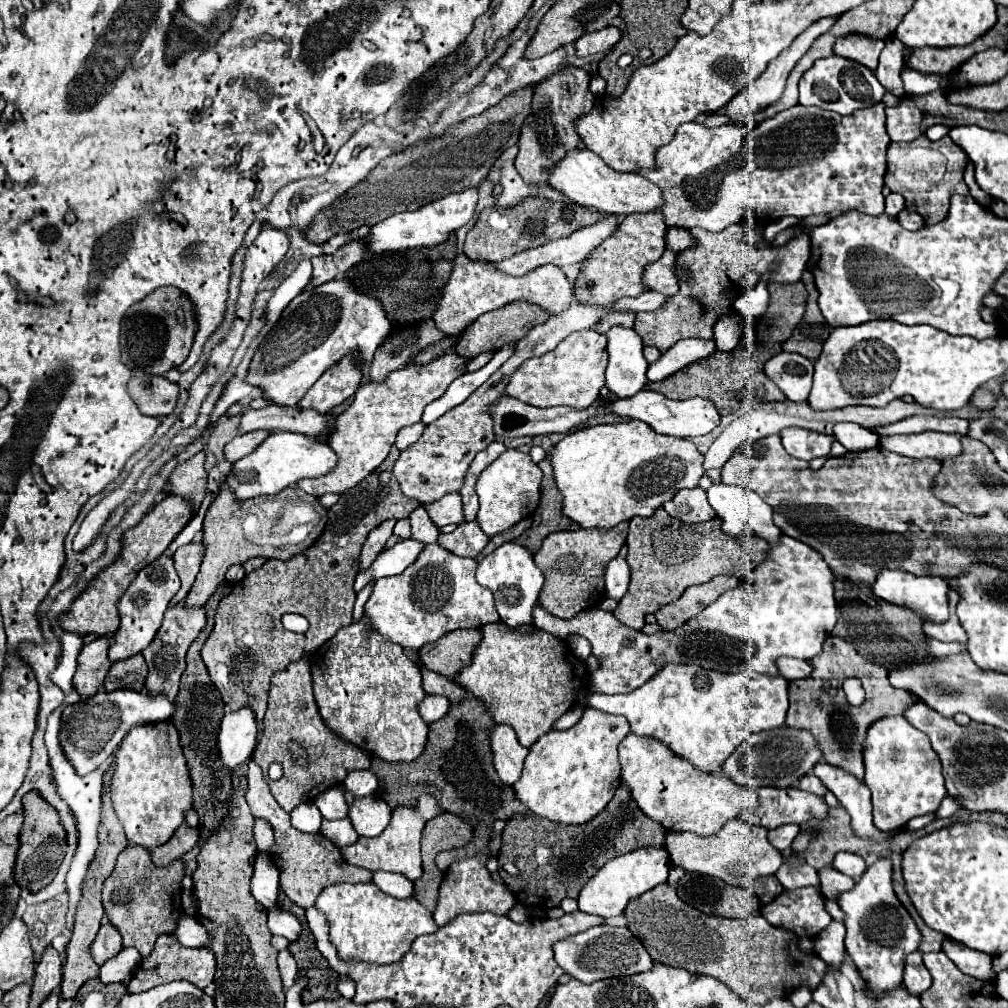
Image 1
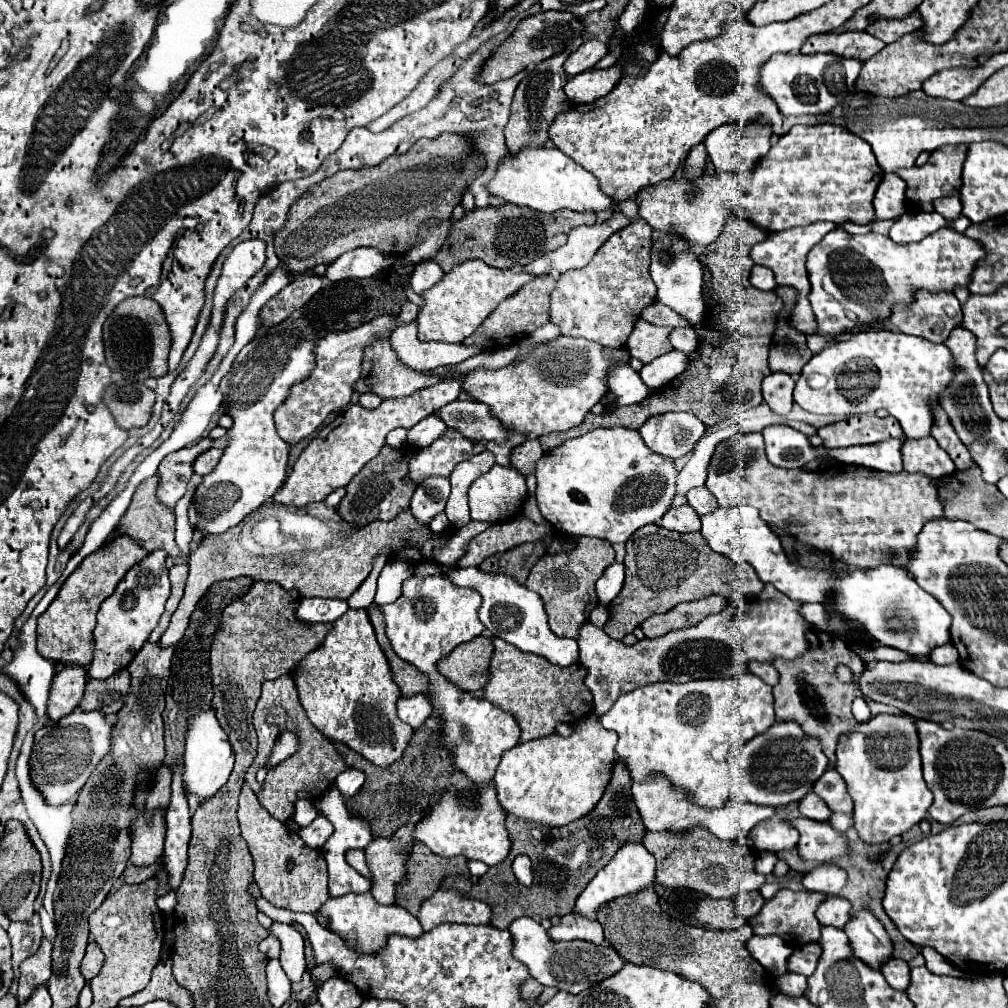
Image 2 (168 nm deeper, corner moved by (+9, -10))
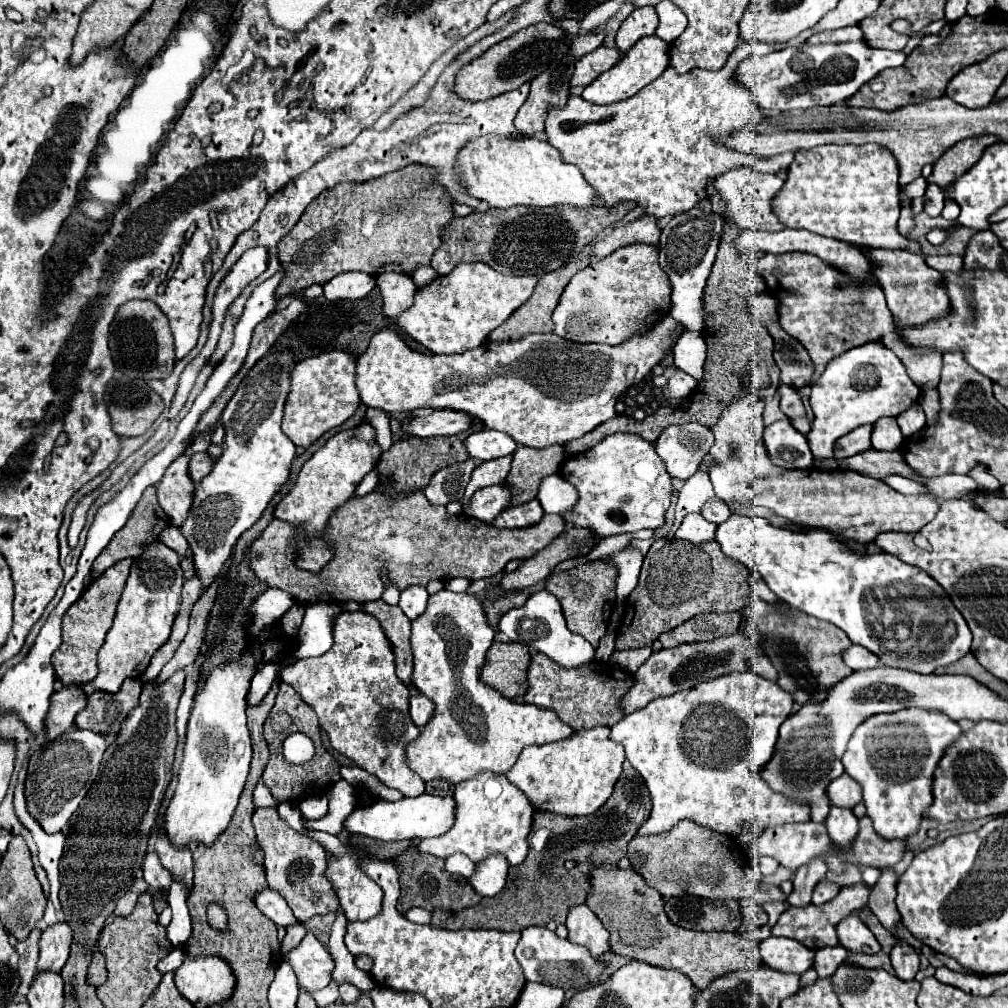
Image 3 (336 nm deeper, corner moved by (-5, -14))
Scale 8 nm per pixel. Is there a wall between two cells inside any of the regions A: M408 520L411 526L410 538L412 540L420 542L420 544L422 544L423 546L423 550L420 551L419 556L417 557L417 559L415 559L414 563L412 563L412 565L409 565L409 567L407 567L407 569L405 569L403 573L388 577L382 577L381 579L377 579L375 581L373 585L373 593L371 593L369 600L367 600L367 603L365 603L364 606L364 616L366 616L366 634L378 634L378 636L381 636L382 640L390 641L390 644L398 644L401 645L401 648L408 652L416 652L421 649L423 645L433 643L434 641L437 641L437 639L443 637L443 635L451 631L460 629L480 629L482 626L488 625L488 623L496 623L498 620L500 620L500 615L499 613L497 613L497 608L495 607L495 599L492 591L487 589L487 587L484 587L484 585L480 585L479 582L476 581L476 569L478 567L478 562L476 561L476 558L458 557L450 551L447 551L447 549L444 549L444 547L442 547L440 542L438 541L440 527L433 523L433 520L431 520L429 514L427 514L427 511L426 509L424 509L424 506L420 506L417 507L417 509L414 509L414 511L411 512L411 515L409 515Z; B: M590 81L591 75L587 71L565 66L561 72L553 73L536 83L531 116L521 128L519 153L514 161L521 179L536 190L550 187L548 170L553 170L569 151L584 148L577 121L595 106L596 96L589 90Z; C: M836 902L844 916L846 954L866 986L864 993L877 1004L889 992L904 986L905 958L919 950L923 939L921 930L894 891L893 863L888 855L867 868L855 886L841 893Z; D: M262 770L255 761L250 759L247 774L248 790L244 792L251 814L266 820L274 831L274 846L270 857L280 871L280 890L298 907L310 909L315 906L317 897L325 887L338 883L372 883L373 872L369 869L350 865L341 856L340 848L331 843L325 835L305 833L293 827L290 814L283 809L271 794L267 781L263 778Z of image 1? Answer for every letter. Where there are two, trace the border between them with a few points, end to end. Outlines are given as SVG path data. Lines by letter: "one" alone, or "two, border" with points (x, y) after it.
A: one
B: one
C: one
D: one

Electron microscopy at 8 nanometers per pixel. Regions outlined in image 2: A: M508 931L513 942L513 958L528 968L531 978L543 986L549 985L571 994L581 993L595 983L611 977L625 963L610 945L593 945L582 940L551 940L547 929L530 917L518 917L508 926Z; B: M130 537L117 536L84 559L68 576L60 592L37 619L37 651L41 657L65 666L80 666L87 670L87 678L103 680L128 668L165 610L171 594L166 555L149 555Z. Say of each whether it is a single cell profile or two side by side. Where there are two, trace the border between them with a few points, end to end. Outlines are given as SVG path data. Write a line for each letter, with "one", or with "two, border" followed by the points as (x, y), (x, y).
A: one
B: two, border (147, 554), (121, 577), (112, 592), (100, 604), (90, 635), (92, 657), (85, 668)

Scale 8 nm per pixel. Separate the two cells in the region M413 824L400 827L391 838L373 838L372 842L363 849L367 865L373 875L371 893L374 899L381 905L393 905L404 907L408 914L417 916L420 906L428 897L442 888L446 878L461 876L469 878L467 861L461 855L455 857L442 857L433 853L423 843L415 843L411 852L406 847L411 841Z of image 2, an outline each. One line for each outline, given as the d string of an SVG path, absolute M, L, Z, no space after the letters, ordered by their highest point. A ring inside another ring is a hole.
M413 824L400 827L391 838L373 838L363 849L373 875L371 893L381 905L395 904L396 884L404 878L409 859L406 847Z
M415 843L409 852L409 859L405 866L405 875L400 883L396 884L395 905L404 907L408 914L417 916L420 906L423 905L428 897L442 888L442 884L446 878L453 876L461 876L469 878L467 861L461 855L455 857L442 857L437 853L433 853L429 847L425 847L423 843Z

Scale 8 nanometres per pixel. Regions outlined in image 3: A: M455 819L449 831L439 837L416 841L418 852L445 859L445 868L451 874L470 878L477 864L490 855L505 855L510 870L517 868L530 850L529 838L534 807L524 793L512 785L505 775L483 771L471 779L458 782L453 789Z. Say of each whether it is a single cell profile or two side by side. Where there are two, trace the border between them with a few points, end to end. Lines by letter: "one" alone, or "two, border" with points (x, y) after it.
A: two, border (444, 858), (449, 854), (462, 852), (477, 863)

